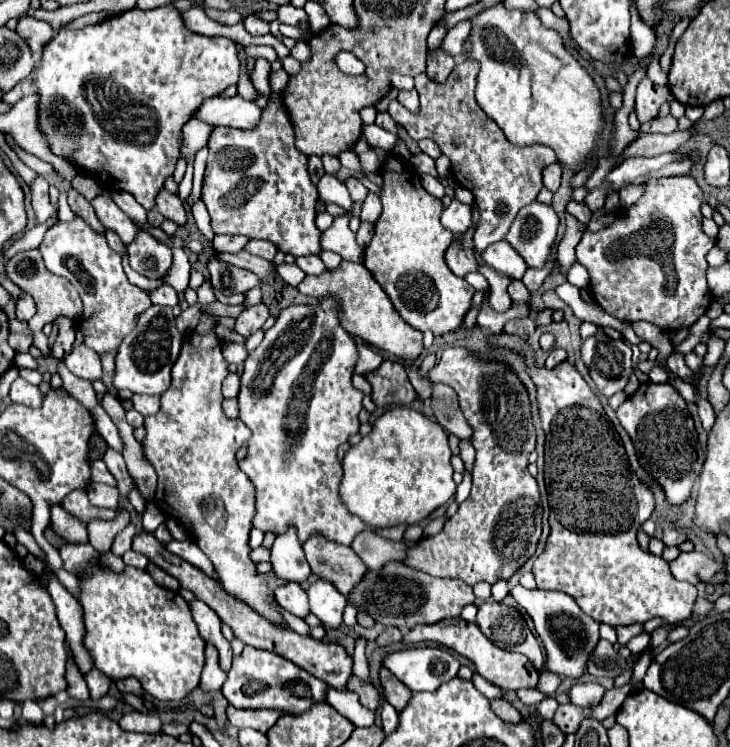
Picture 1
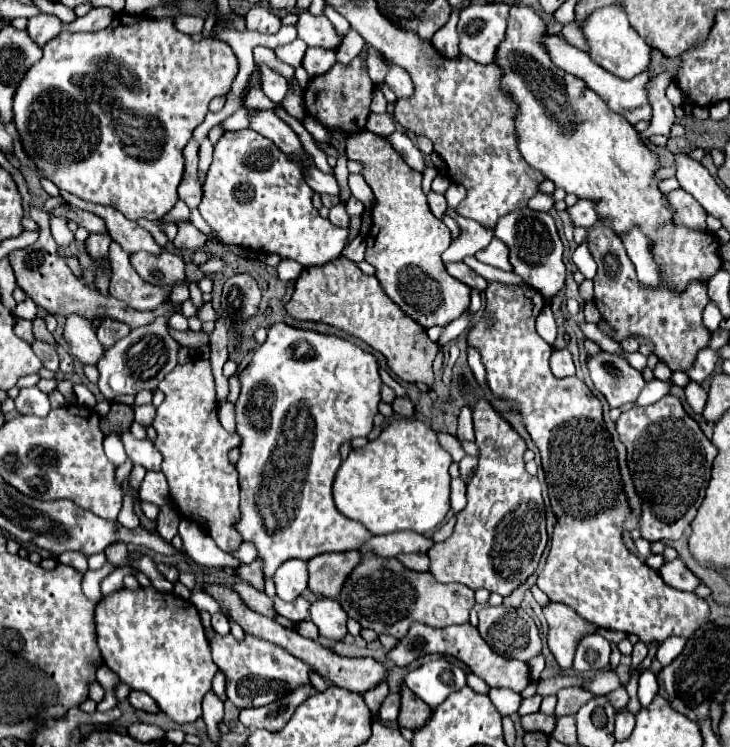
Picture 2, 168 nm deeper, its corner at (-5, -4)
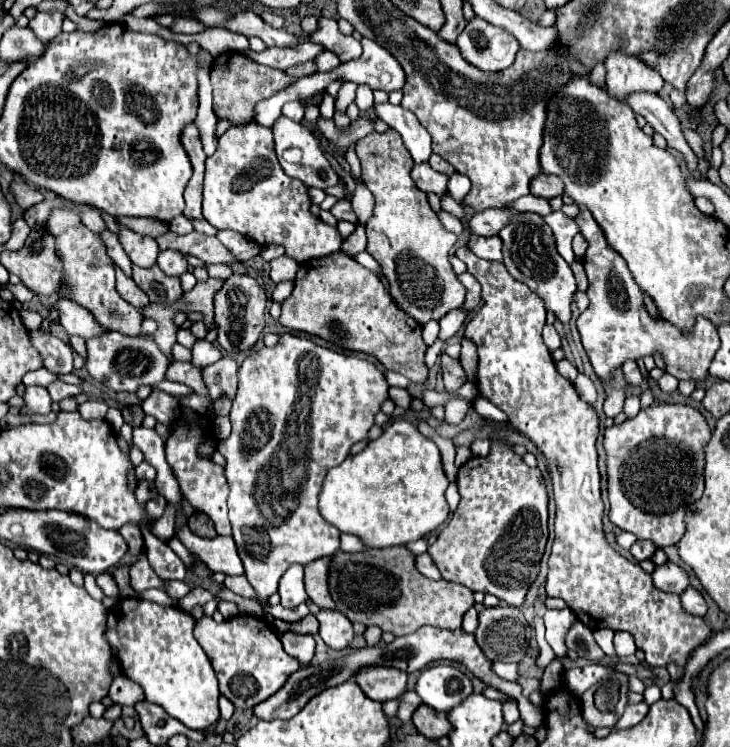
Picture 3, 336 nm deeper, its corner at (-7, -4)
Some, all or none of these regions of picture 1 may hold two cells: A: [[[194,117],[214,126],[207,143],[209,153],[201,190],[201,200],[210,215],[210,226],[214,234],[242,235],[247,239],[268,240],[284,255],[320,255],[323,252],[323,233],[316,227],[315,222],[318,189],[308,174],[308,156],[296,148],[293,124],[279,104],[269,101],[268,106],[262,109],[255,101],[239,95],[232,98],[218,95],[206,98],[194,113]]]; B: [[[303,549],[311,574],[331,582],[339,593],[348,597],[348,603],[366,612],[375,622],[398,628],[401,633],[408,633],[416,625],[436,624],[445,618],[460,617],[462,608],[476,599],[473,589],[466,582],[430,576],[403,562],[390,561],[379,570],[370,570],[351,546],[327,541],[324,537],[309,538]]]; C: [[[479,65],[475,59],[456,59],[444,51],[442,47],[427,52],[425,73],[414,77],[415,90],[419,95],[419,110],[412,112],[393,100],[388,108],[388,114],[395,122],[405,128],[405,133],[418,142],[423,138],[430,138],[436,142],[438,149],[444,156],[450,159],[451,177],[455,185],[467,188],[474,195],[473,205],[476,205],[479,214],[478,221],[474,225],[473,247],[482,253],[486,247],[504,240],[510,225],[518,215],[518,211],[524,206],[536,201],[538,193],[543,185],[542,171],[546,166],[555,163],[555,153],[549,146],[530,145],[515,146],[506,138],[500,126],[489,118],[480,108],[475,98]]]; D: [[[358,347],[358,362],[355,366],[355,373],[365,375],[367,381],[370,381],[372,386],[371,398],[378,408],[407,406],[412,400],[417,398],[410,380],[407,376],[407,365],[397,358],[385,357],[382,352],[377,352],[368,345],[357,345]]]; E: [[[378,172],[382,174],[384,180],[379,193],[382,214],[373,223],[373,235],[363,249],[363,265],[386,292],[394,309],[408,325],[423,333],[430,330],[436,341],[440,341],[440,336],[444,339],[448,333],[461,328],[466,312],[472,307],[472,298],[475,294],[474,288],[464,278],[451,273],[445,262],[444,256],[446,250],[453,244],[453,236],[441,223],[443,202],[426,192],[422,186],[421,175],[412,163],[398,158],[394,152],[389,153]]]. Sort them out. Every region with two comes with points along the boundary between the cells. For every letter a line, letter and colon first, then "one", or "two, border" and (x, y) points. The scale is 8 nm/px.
A: two, border (263, 109), (259, 123), (253, 128), (214, 127)
B: two, border (368, 569), (350, 588), (348, 596)
C: two, border (457, 60), (443, 81), (436, 81), (424, 73)
D: two, border (384, 356), (376, 368), (364, 374)
E: one

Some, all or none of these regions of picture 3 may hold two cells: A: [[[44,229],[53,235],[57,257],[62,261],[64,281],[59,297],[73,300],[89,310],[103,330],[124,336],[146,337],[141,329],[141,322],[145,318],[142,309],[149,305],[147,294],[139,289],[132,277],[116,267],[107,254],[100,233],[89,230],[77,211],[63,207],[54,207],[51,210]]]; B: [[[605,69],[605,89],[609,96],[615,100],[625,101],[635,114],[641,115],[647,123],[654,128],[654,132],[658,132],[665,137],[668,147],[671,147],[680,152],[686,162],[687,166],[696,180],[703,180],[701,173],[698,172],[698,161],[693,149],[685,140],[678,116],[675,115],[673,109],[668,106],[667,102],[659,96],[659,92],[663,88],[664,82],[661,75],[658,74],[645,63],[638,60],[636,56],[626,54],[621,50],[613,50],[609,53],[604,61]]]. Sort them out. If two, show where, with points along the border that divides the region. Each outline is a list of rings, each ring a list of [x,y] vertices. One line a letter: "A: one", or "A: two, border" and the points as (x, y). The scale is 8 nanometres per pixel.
A: two, border (116, 267), (116, 291), (130, 304), (141, 309)
B: two, border (658, 95), (652, 92), (640, 91), (632, 93), (624, 100)

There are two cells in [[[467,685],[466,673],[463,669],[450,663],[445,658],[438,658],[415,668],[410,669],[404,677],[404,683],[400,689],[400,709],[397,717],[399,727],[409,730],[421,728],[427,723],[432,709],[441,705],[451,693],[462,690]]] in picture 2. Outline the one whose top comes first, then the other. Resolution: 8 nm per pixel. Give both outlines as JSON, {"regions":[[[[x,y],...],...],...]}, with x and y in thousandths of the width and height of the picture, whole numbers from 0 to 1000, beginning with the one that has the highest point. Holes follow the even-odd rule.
{"regions":[[[[603,880],[568,897],[562,896],[553,906],[553,916],[570,934],[596,949],[618,928],[633,924],[640,912],[634,896]]],[[[553,914],[548,922],[548,940],[549,944],[544,960],[547,973],[568,977],[585,968],[585,963],[590,957],[590,946],[575,934],[570,934],[568,929],[564,929]]]]}

